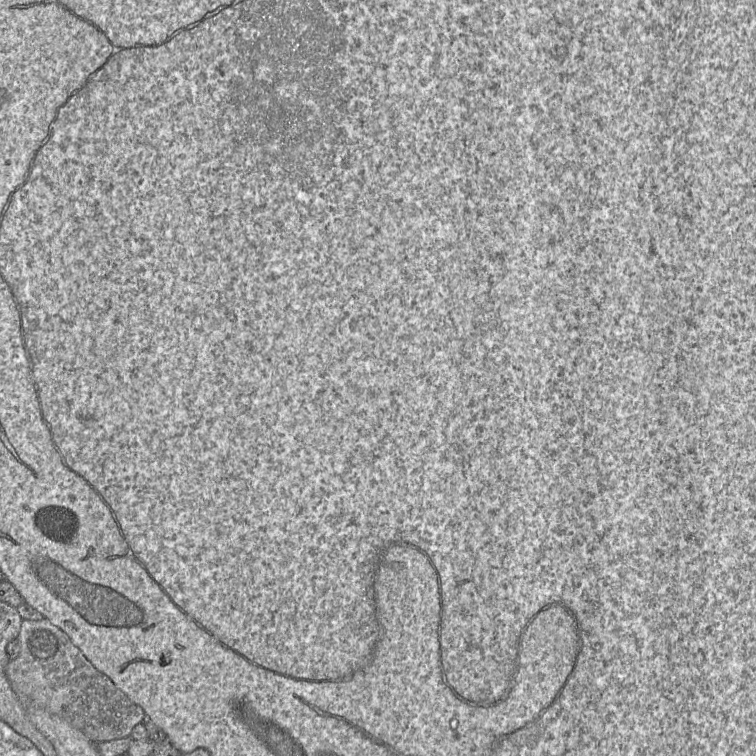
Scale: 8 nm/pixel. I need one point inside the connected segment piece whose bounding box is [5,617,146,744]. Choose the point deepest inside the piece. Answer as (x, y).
(50, 672)

